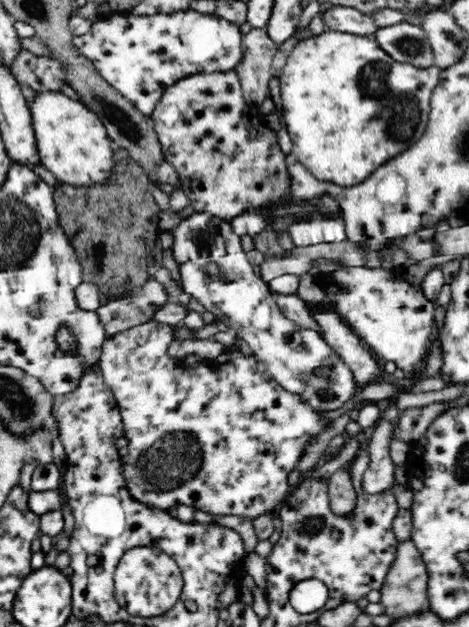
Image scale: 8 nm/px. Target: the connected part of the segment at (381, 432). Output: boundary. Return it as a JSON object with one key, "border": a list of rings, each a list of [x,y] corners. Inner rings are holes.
{"border":[[[384,416],[379,418],[374,427],[367,451],[370,455],[370,466],[361,476],[361,486],[366,494],[378,494],[393,484],[395,466],[388,453],[388,446],[397,427],[398,425],[394,425]]]}

